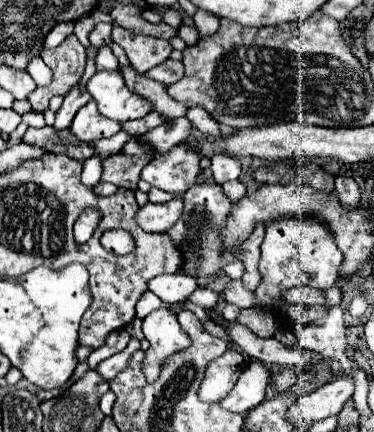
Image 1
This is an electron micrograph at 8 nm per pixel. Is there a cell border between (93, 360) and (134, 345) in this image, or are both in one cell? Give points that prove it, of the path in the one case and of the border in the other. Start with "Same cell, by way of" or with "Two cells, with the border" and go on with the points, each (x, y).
Two cells, with the border (95, 370), (98, 363), (123, 351), (128, 346), (131, 338)

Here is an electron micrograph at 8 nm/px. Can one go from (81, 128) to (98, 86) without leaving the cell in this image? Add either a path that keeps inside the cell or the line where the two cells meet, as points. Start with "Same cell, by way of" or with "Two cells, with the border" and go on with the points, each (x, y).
Two cells, with the border (92, 99), (97, 103), (98, 109), (104, 117), (119, 121), (122, 124)

